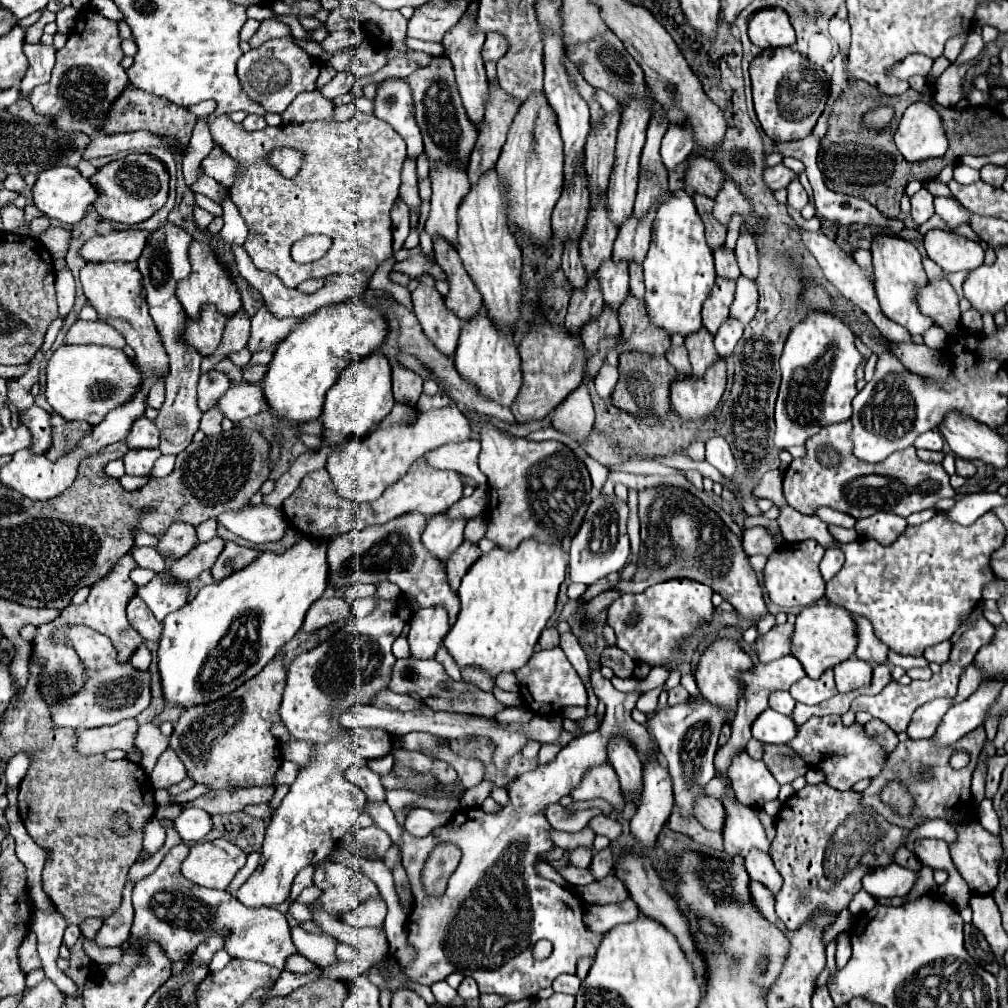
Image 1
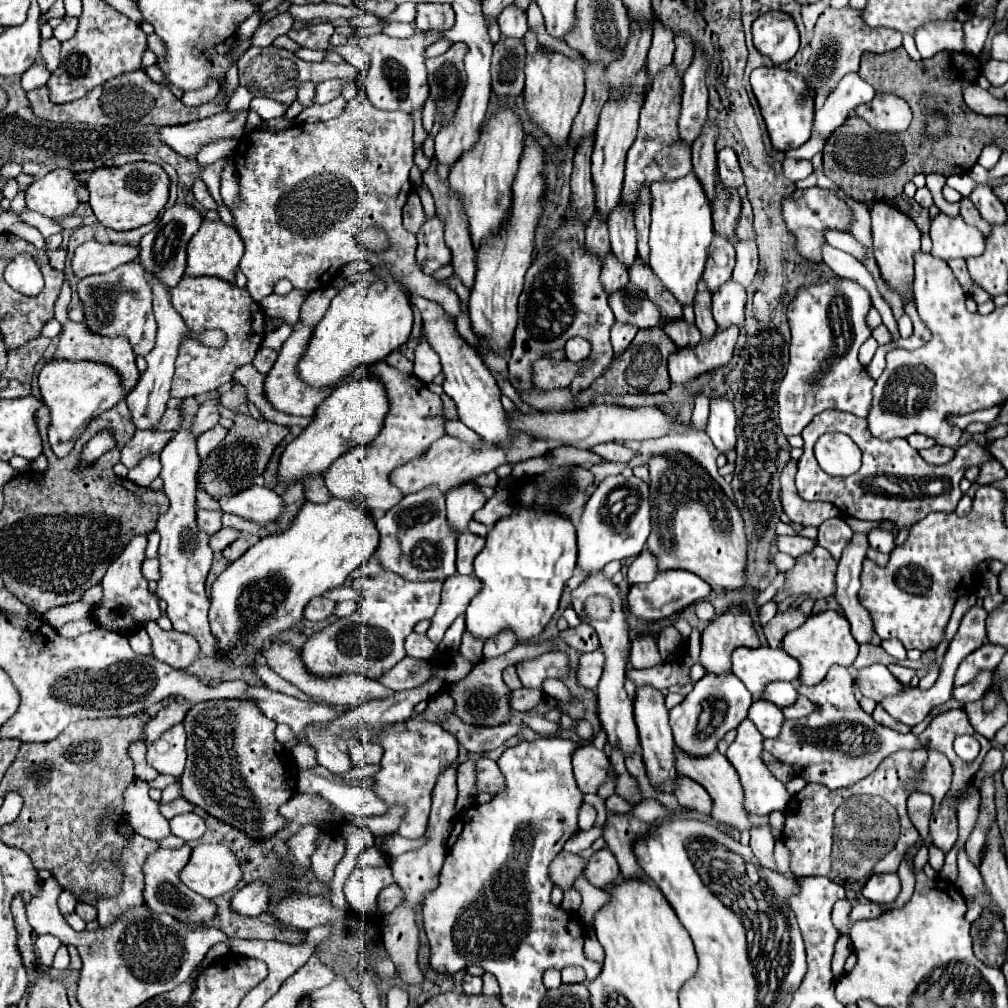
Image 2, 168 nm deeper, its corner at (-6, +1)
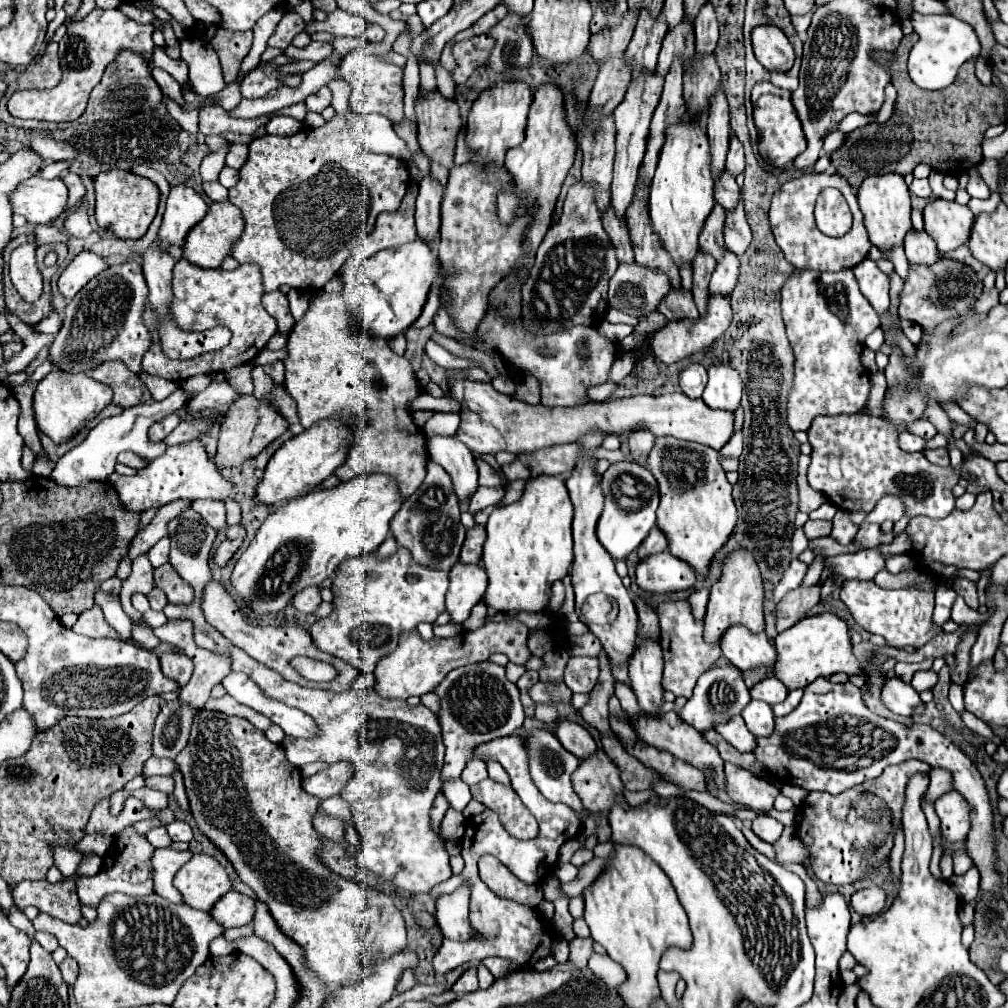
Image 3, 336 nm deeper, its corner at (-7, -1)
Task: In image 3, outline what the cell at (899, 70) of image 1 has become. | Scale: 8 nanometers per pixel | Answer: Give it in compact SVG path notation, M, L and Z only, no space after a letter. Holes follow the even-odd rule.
M914 13L912 27L920 39L910 51L908 73L910 73L910 79L922 89L934 91L934 89L948 87L954 81L960 65L972 57L978 57L978 53L980 53L980 43L978 43L978 37L976 37L976 31L972 29L972 25L960 21L952 15Z

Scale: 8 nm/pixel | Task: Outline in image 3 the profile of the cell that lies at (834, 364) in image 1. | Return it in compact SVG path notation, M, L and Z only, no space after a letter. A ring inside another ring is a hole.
M796 269L782 287L782 317L786 323L788 339L794 349L794 385L788 395L788 425L792 431L806 431L816 415L862 413L870 397L870 375L860 363L864 339L880 327L870 301L862 295L856 277L850 269L838 273L816 273Z

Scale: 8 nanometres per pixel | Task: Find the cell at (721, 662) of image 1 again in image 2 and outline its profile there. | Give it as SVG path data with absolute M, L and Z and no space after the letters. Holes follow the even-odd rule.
M731 605L723 615L717 615L707 623L707 627L701 633L701 665L709 673L731 671L731 651L735 647L759 647L759 637L753 625L753 617L743 605Z

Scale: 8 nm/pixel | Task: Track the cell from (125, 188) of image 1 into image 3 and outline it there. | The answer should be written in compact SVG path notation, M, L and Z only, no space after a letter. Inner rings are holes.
M108 171L100 173L94 179L94 187L96 187L96 221L102 229L110 231L118 239L140 239L148 231L160 203L160 191L150 179L138 177L130 171Z

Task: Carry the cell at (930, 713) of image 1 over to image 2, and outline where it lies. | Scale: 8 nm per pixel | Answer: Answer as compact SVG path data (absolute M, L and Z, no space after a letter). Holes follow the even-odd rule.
M981 671L971 683L963 685L963 687L957 687L953 691L953 697L957 697L957 701L975 701L975 699L981 699L983 693L991 687L991 671Z

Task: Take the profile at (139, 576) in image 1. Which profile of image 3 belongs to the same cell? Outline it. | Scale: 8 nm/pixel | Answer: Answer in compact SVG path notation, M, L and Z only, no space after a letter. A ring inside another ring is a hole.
M157 587L153 588L147 597L149 599L151 609L155 611L162 611L168 601L165 593Z

